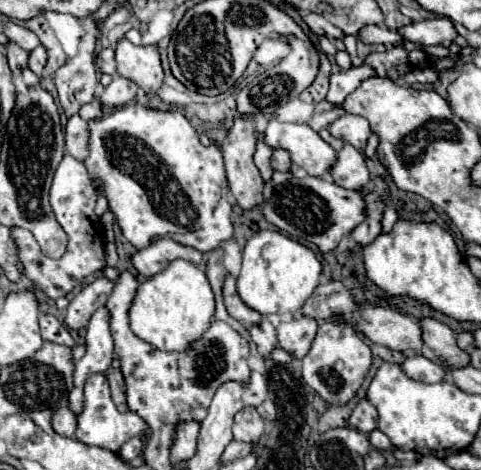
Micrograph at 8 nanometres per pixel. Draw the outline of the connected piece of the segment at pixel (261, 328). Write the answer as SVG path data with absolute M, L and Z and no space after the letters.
M261 317L261 323L249 325L247 331L249 331L253 343L257 345L259 353L261 353L263 357L269 357L271 349L277 345L277 331L275 331L273 323L271 323L267 317Z

